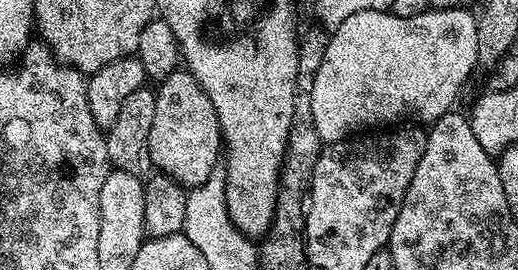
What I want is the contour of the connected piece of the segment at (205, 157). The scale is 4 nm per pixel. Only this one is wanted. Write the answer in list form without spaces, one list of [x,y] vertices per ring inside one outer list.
[[[184,68],[166,76],[154,93],[154,124],[150,124],[148,141],[153,167],[185,188],[204,184],[218,168],[222,156],[222,131],[210,96],[202,92],[198,80]]]

